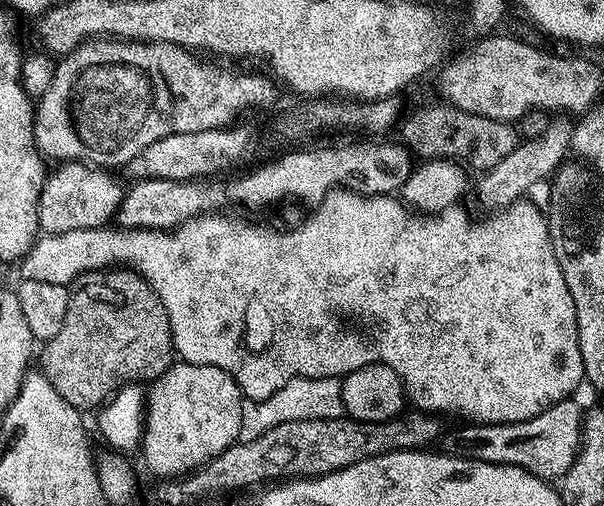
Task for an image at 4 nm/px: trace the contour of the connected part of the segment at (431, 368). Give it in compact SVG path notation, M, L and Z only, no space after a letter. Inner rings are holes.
M337 188L336 191L330 191L326 194L325 201L322 202L317 208L312 209L308 213L310 215L302 222L298 228L293 228L290 232L276 232L273 228L268 228L265 224L252 224L249 220L240 220L237 216L225 216L227 214L208 214L195 217L193 220L183 221L175 228L164 231L157 231L154 228L130 228L128 230L118 230L113 226L106 226L104 228L84 228L83 230L67 230L63 234L55 234L54 236L45 234L40 238L34 240L32 248L21 257L19 267L21 267L21 280L34 280L35 282L55 282L56 284L63 284L66 286L72 285L73 281L83 272L91 272L98 268L112 268L114 266L124 266L132 268L134 272L145 279L145 281L152 286L159 298L163 302L163 306L167 310L167 318L171 322L171 334L173 335L173 350L174 353L184 363L198 364L199 366L219 366L219 370L223 370L227 374L231 374L231 378L241 388L242 397L245 400L262 400L263 398L271 398L271 394L275 390L279 390L288 380L293 380L297 376L306 376L307 378L323 378L324 376L336 376L344 378L349 372L359 370L368 364L382 364L383 366L391 366L391 370L395 370L395 374L399 374L399 378L405 384L405 395L408 403L414 409L423 412L432 412L434 414L442 414L441 412L450 412L453 416L466 416L466 421L474 424L510 424L511 422L523 422L527 418L535 418L535 414L543 414L543 410L547 410L551 406L555 406L560 400L568 400L574 395L573 391L576 390L580 384L585 380L585 371L583 370L583 354L579 354L579 342L577 341L577 323L575 322L575 302L571 302L571 290L567 290L567 282L563 282L563 270L559 270L559 262L555 258L555 250L551 246L551 238L549 237L549 221L546 213L536 205L529 202L529 200L522 198L516 204L512 204L509 208L498 211L496 214L489 214L486 220L481 220L478 224L473 224L473 220L464 212L461 206L451 207L444 209L436 214L414 214L396 195L386 196L362 196L361 194L349 191L346 188Z

